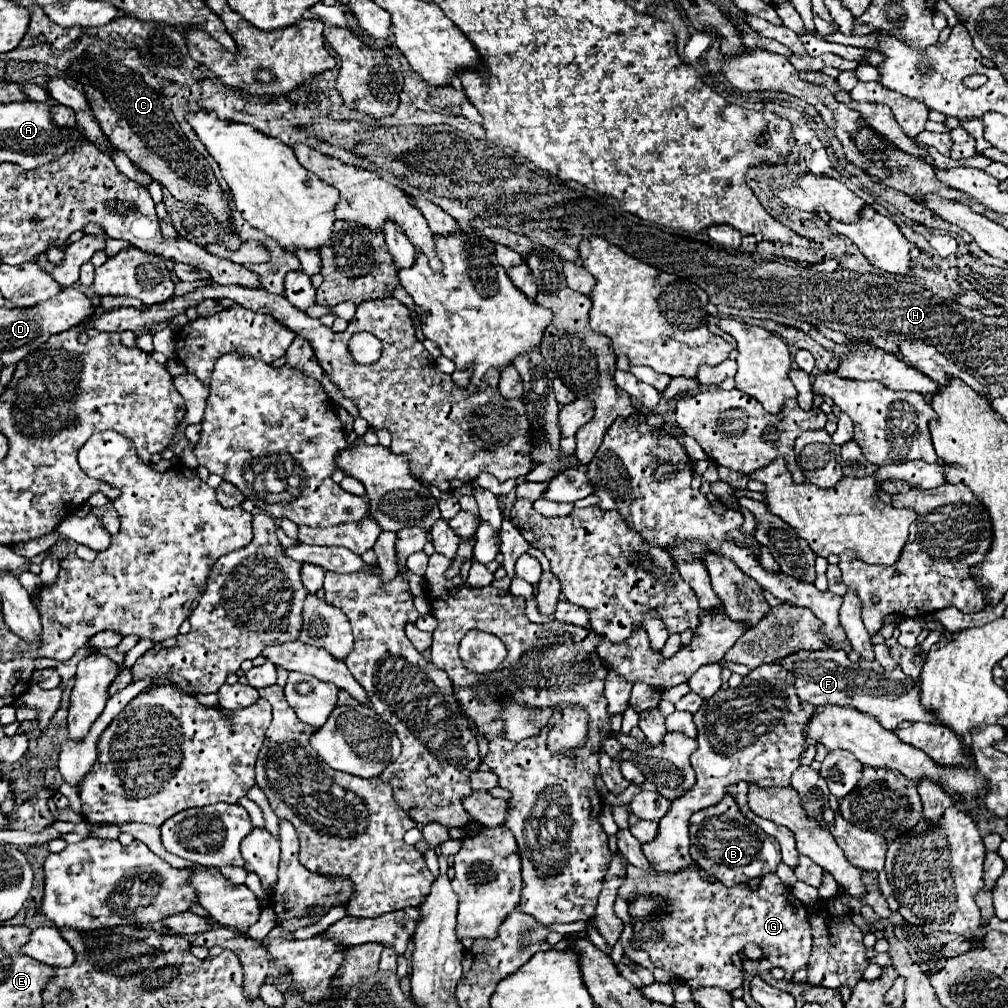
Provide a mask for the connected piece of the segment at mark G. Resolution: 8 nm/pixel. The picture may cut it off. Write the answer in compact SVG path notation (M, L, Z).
M697 867L641 881L627 879L619 889L619 895L627 901L639 893L657 893L669 907L661 913L663 937L635 945L649 953L655 967L673 971L691 989L709 985L731 993L741 987L744 977L739 974L735 957L747 943L759 943L765 957L787 973L799 971L811 957L813 935L807 907L793 897L791 887L783 885L775 873L761 879L759 891L751 891L745 883L731 889L719 881L709 883L701 879Z

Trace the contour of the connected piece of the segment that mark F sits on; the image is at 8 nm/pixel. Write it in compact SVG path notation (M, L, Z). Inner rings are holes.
M797 651L779 661L795 675L795 689L803 701L813 705L847 705L875 717L885 729L895 731L901 721L935 721L935 713L927 713L919 705L919 681L913 681L899 669L885 671L877 661L851 663L845 651Z

